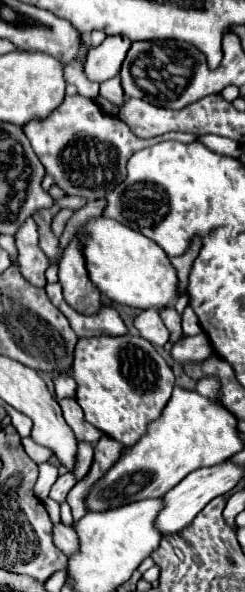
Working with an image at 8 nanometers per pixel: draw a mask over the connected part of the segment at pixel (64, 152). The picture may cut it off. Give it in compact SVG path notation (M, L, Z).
M64 96L62 104L50 112L46 118L30 120L22 126L24 134L32 142L34 152L42 160L48 174L54 176L56 186L60 186L70 196L82 196L86 200L104 198L110 190L114 190L126 178L126 162L128 158L152 144L162 140L178 140L178 142L196 142L196 134L184 132L168 132L150 140L142 140L130 132L130 128L116 116L102 114L94 100L76 96Z

